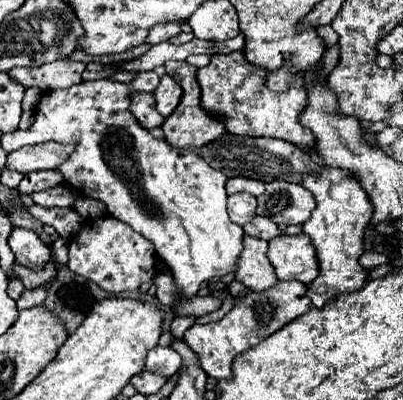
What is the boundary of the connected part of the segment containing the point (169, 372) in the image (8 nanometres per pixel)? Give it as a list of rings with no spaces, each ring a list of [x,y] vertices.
[[[157,346],[145,358],[145,370],[155,372],[155,374],[161,374],[165,378],[171,378],[179,370],[179,366],[181,366],[181,358],[171,348]]]

